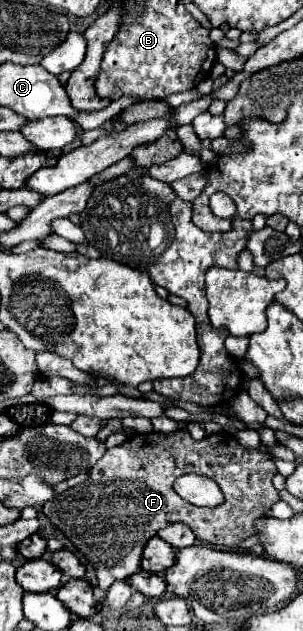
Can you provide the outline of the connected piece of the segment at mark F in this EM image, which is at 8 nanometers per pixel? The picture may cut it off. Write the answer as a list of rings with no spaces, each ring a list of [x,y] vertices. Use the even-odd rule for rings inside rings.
[[[179,430],[169,436],[163,436],[157,432],[137,434],[137,436],[131,436],[125,444],[117,448],[109,448],[91,468],[91,474],[85,482],[65,490],[63,494],[57,494],[49,502],[39,504],[37,512],[43,512],[75,544],[75,548],[95,568],[99,586],[107,590],[115,580],[123,580],[139,572],[139,560],[147,540],[155,536],[157,530],[165,528],[171,522],[183,522],[193,530],[193,534],[199,540],[217,544],[217,546],[227,546],[227,548],[235,548],[241,540],[253,536],[255,520],[269,516],[271,504],[279,500],[277,490],[271,484],[271,478],[275,472],[277,472],[275,464],[265,454],[261,454],[259,450],[243,448],[237,442],[237,438],[229,432],[211,434],[201,442],[195,442],[187,430]],[[191,472],[209,476],[223,492],[225,502],[215,508],[201,508],[187,500],[181,500],[181,496],[173,490],[173,482],[179,476],[191,474]]]

